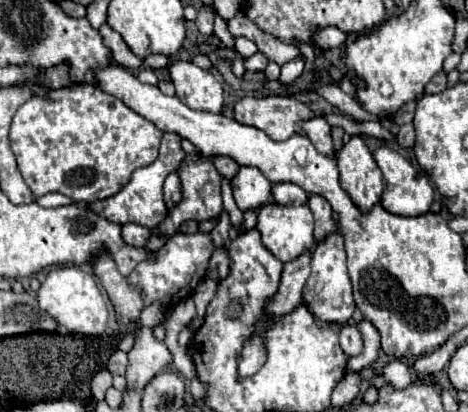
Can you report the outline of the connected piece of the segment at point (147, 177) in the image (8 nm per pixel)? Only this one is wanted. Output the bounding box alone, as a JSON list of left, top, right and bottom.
[88,132,186,228]

